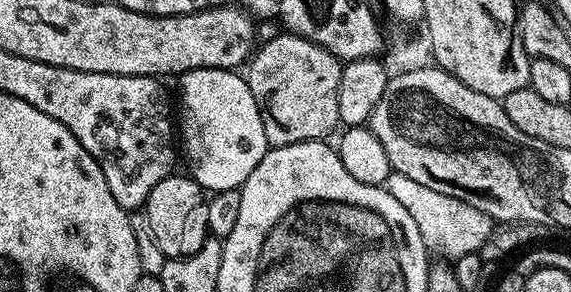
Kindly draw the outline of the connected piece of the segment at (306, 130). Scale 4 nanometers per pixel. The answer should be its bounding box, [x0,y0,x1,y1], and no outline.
[248,35,343,147]

